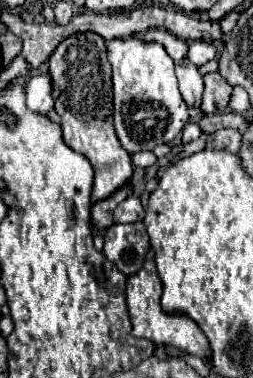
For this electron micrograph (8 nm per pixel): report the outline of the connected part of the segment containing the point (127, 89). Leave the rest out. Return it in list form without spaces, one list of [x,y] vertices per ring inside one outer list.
[[[136,38],[128,40],[110,40],[108,42],[108,62],[112,64],[112,82],[114,82],[114,128],[122,148],[128,154],[142,150],[154,150],[160,144],[172,142],[184,128],[188,120],[188,108],[178,90],[178,80],[174,74],[174,62],[160,44],[144,44]]]

